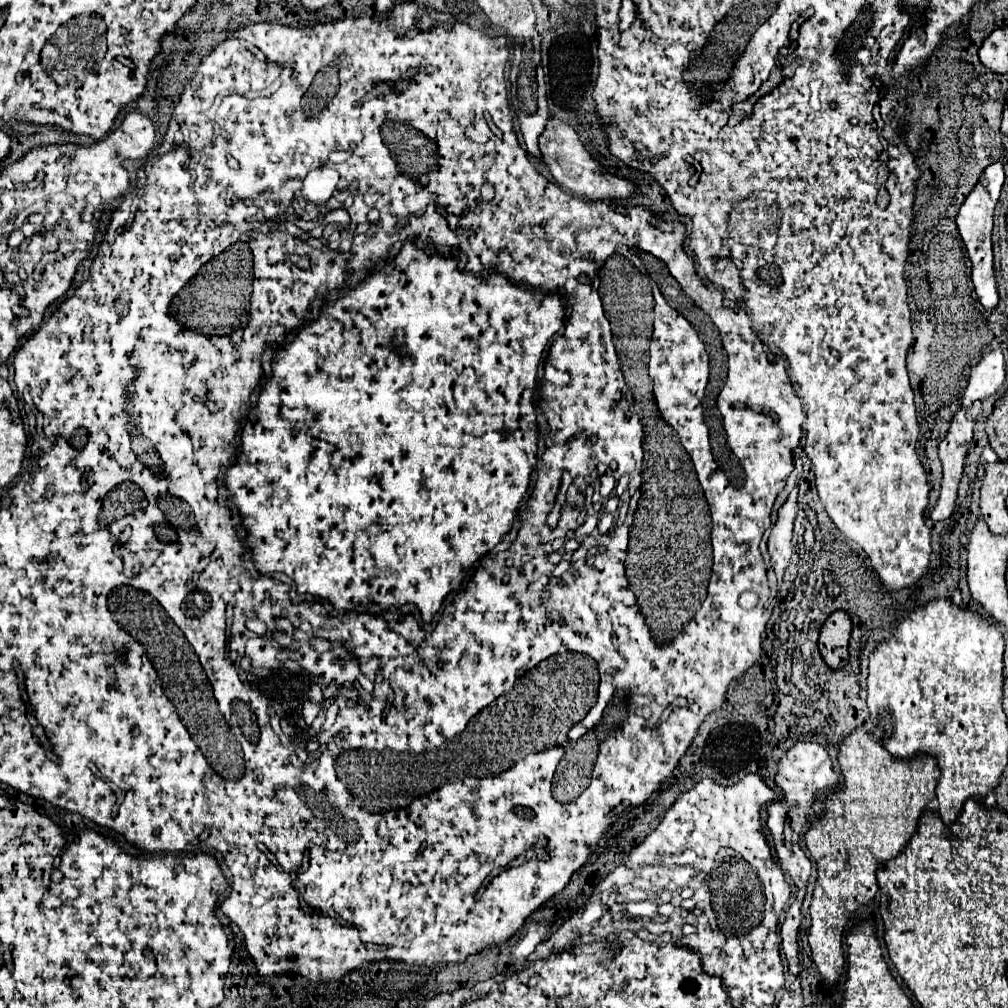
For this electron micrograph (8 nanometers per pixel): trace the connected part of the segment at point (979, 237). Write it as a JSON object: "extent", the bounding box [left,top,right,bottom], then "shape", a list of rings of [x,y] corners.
{"extent":[956,162,1004,310],"shape":[[[994,162],[990,164],[978,184],[974,186],[974,190],[966,196],[966,200],[963,202],[958,216],[956,216],[956,226],[960,230],[960,236],[966,244],[966,250],[970,254],[970,260],[972,260],[972,280],[974,280],[974,288],[976,288],[976,294],[982,302],[984,308],[992,310],[998,306],[998,284],[996,284],[996,274],[994,274],[993,266],[993,247],[992,240],[990,240],[990,234],[993,230],[993,214],[994,206],[996,206],[1000,193],[1004,184],[1004,170],[1002,170],[1002,164],[1000,162]]]}

